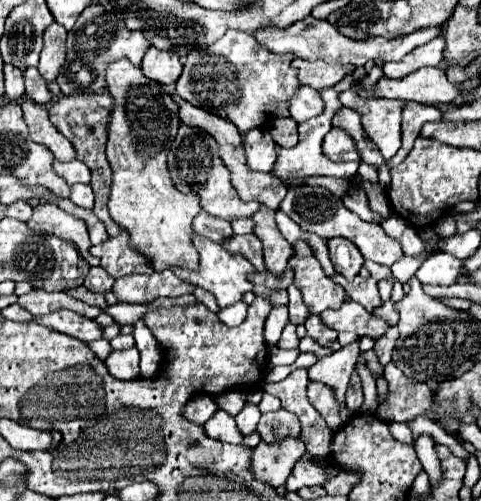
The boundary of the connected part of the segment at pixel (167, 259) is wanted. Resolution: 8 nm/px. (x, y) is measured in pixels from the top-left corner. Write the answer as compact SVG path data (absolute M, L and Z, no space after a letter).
M126 59L114 61L106 71L108 91L114 99L114 109L108 127L106 155L114 171L108 209L112 219L130 233L130 247L142 253L154 271L168 267L186 267L198 271L198 251L192 245L192 221L200 213L200 201L194 193L180 193L166 167L166 155L180 127L178 111L170 95L152 83L140 67Z

